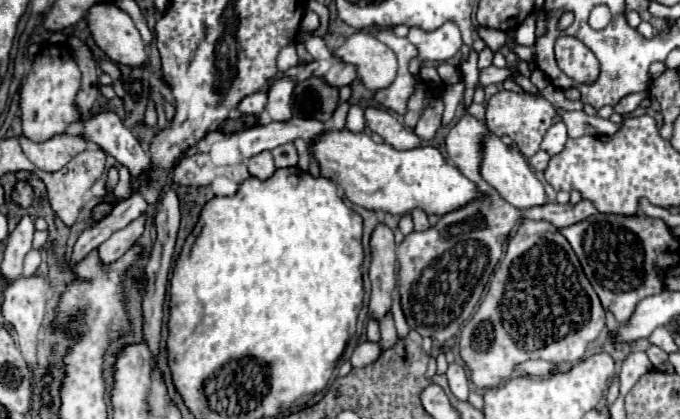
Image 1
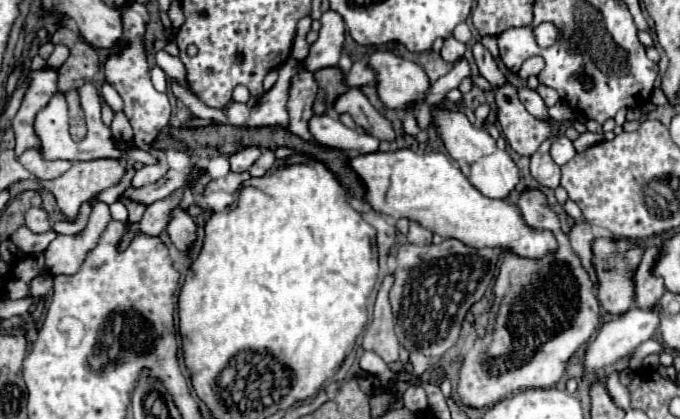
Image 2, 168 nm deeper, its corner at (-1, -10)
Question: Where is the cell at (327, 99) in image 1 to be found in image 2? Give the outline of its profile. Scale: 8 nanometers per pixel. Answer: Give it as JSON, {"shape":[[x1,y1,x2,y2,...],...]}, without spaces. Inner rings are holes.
{"shape":[[337,66,321,68,315,72,315,78,319,82,319,94,315,100,315,114,323,114,329,106,333,106,335,98,347,92,345,86,345,74]]}

